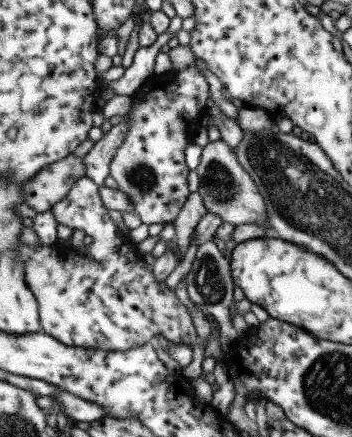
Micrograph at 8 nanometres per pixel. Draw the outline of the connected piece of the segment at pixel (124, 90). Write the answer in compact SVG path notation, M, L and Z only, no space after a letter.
M164 31L162 34L157 34L152 45L139 47L134 52L132 64L124 70L120 78L106 84L102 82L102 91L104 88L109 88L114 95L134 95L146 82L146 79L153 74L156 54L173 35L175 34Z

